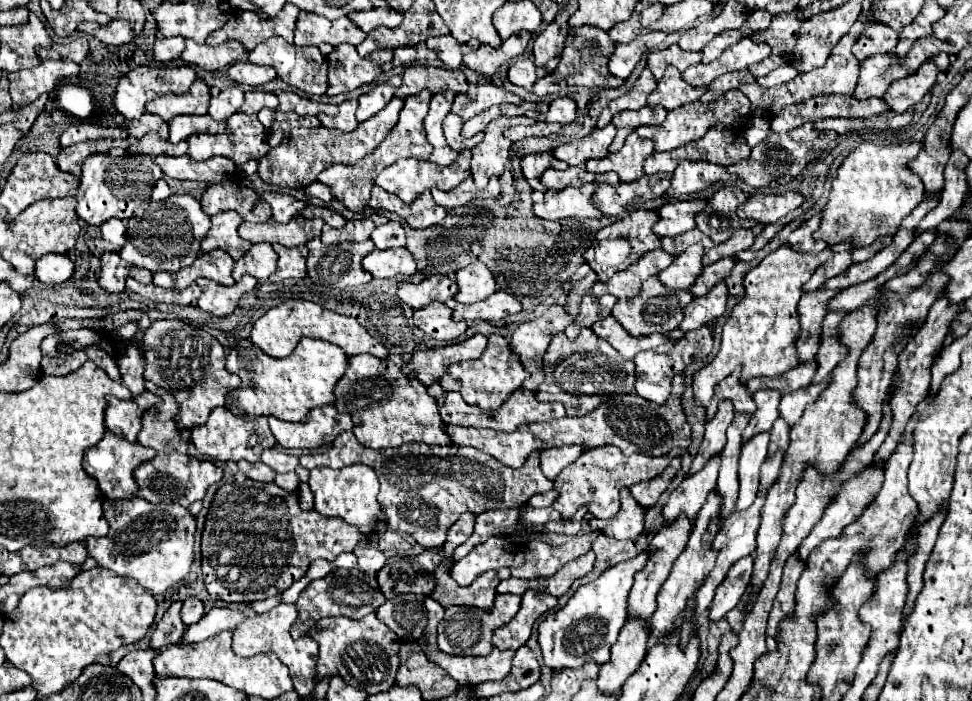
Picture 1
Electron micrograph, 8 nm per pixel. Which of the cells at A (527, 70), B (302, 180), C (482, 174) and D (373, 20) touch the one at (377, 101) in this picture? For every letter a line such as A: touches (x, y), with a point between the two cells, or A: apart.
A: apart
B: touches (378, 112)
C: apart
D: apart

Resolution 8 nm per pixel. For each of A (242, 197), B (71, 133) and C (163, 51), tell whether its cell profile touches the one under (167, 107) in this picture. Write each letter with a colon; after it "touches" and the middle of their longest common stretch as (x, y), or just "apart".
A: apart
B: apart
C: apart

